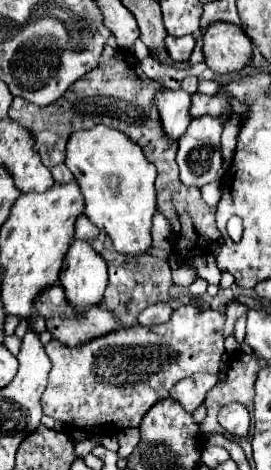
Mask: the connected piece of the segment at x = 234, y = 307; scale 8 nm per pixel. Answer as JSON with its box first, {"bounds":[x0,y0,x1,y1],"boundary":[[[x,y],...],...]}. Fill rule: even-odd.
{"bounds":[224,302,248,338],"boundary":[[[228,302],[228,312],[226,312],[226,326],[224,326],[224,338],[228,338],[234,330],[234,322],[238,316],[242,316],[247,312],[248,307],[246,304],[240,302]]]}

